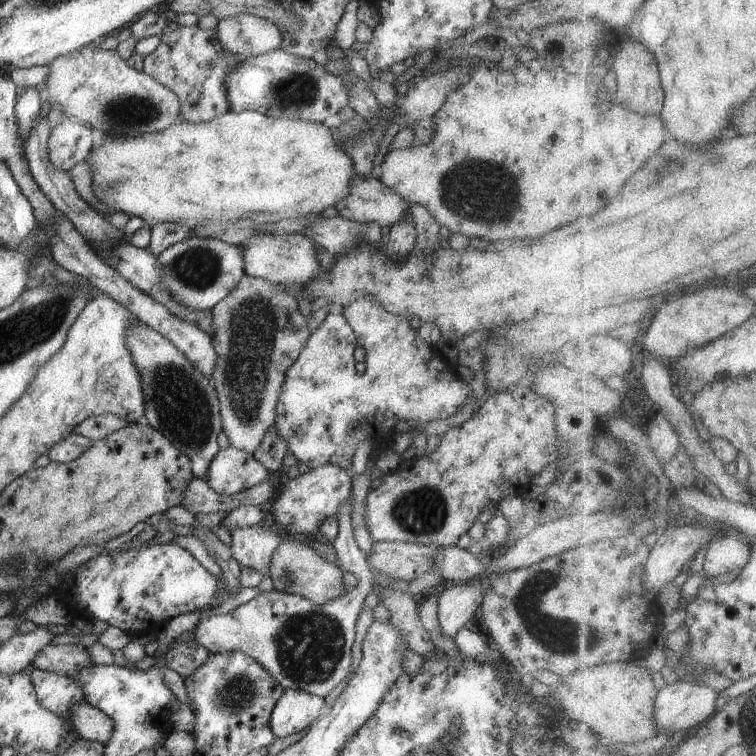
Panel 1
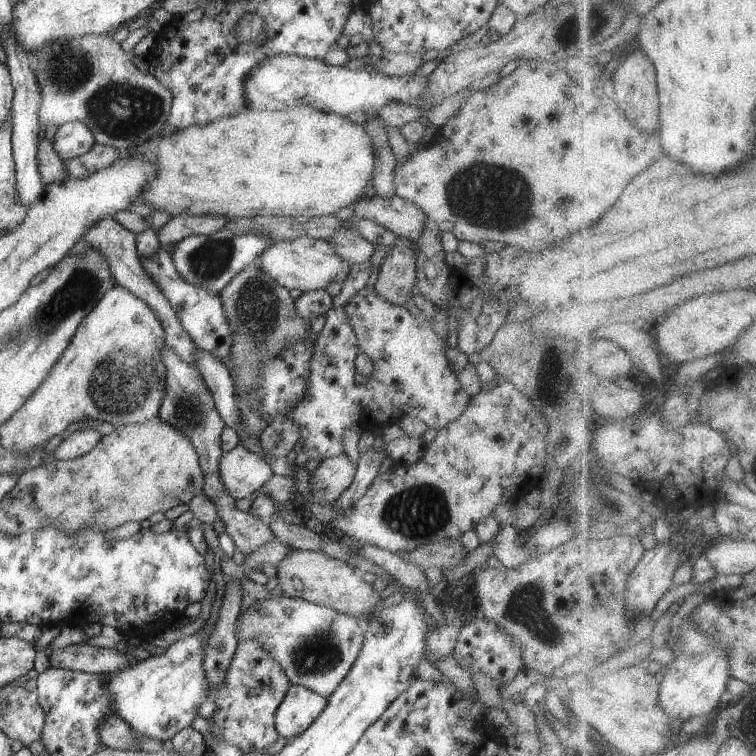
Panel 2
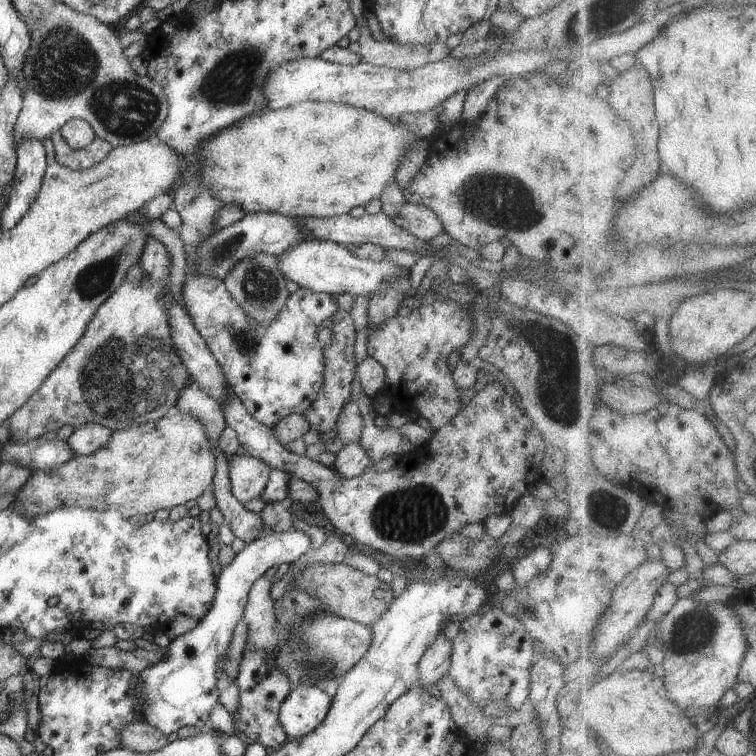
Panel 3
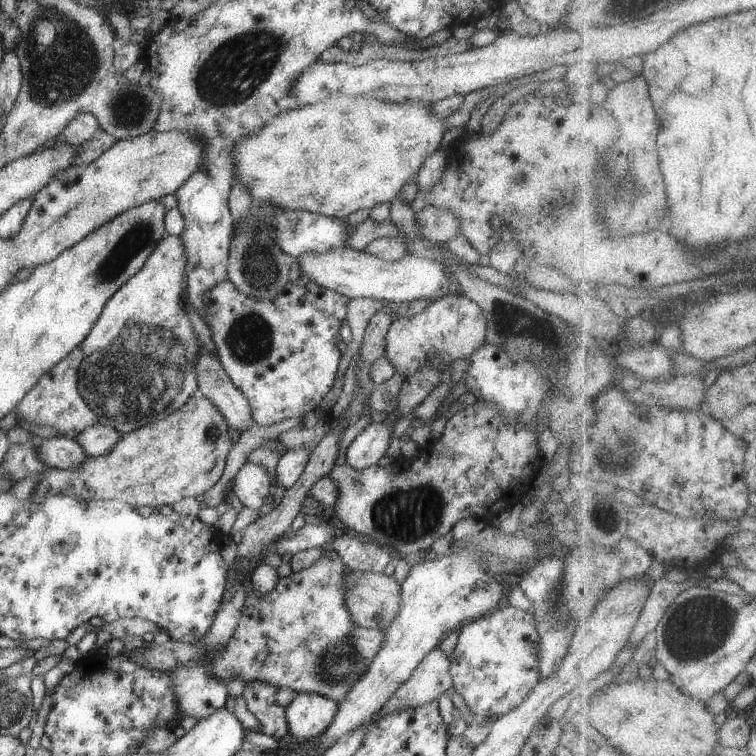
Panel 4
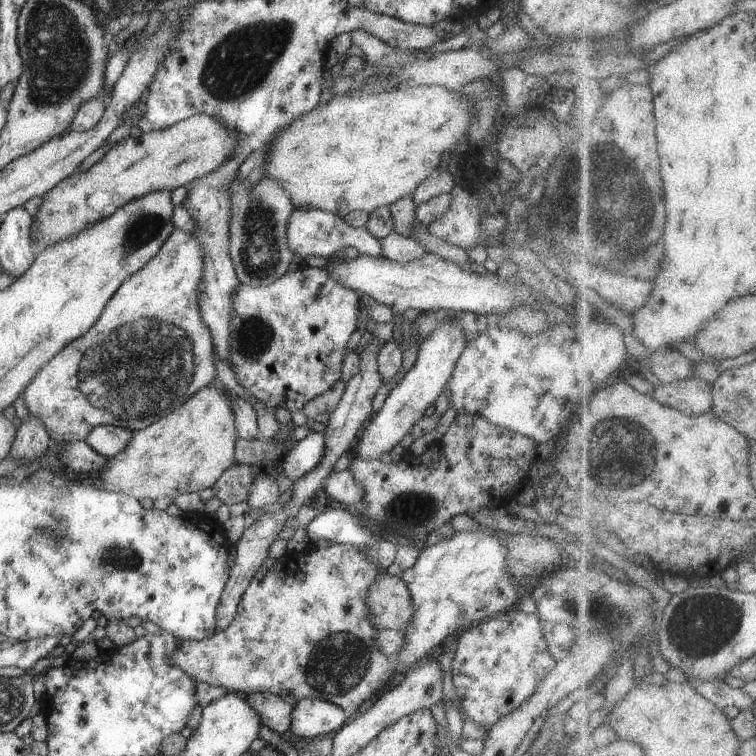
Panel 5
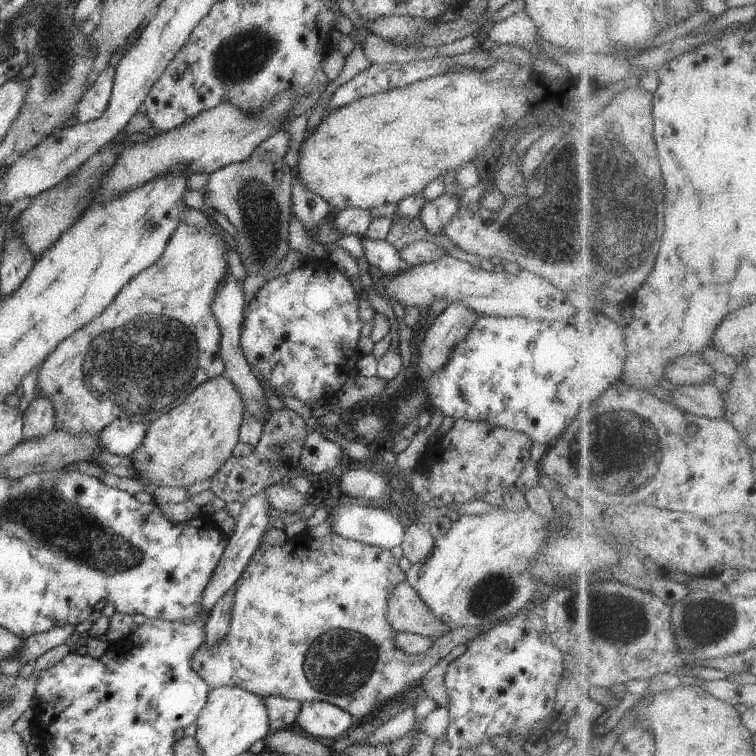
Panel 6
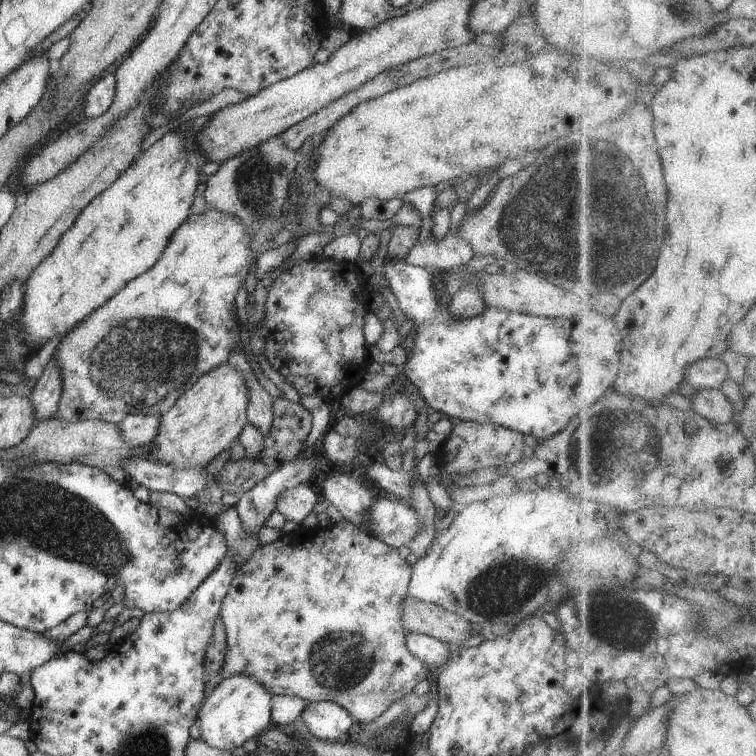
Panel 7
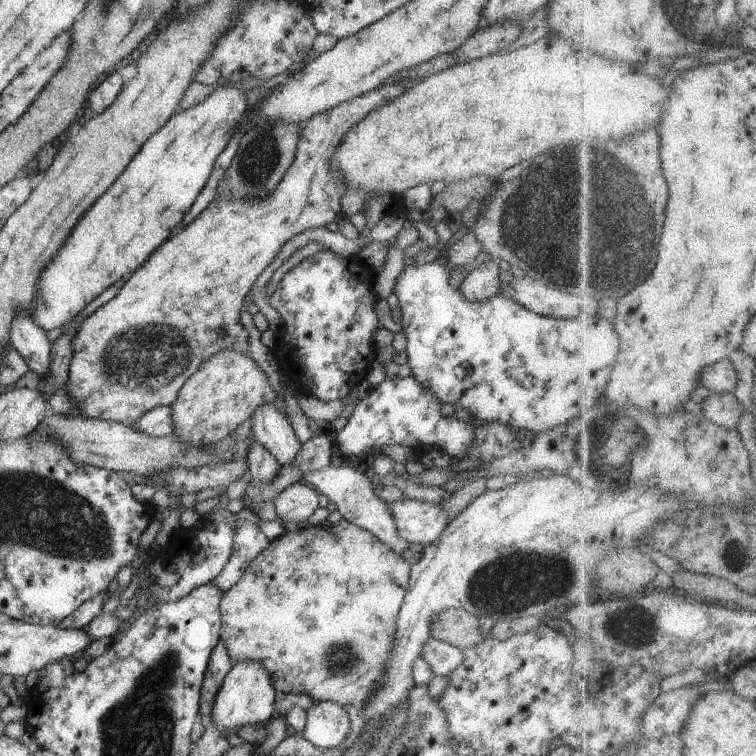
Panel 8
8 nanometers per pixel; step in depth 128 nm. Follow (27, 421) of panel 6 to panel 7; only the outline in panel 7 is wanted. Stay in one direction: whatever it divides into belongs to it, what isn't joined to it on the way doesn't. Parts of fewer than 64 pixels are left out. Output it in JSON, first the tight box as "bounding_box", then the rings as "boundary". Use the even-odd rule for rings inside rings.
{"bounding_box":[28,358,62,424],"boundary":[[[51,358],[28,396],[28,402],[32,402],[34,406],[36,416],[34,424],[50,420],[57,415],[60,396],[62,396],[62,374],[56,360]]]}

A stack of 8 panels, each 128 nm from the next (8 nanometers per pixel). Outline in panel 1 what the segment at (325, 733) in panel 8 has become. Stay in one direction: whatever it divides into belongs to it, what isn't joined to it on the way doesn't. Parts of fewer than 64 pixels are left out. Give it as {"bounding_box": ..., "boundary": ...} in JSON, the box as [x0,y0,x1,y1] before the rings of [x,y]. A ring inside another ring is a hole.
{"bounding_box":[270,689,325,739],"boundary":[[[284,689],[270,718],[275,739],[284,738],[309,728],[325,710],[325,700],[302,690]]]}

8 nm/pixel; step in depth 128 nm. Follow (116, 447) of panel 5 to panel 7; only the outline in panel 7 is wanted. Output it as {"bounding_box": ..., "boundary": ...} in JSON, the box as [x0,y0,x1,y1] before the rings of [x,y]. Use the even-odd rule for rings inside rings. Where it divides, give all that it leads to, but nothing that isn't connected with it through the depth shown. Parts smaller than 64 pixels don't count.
{"bounding_box":[118,414,161,446],"boundary":[[[127,414],[118,428],[130,446],[146,446],[158,436],[160,418],[161,414]]]}

